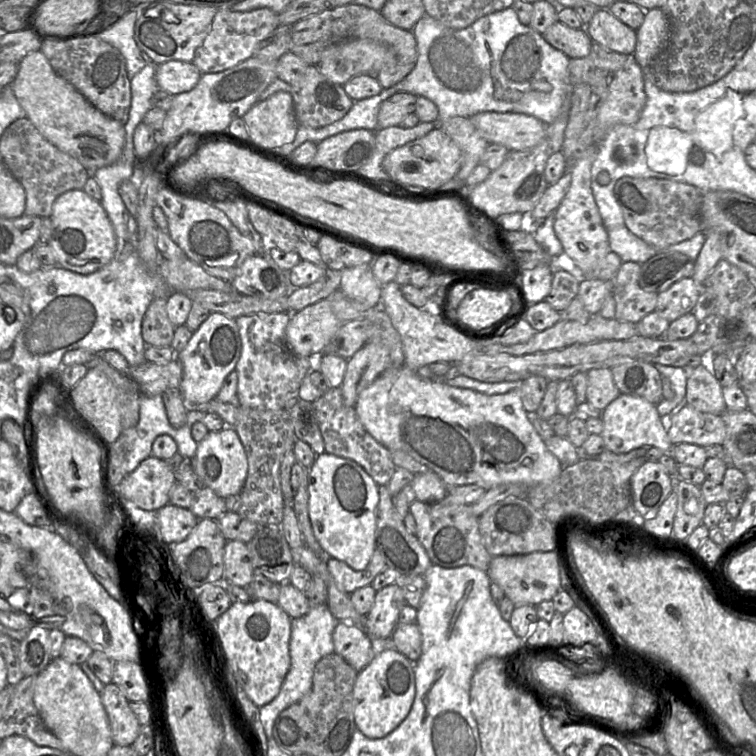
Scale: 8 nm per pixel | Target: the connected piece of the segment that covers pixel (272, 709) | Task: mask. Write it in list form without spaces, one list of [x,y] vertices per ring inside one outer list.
[[[327,604],[311,605],[307,614],[291,620],[289,670],[277,696],[270,703],[259,708],[260,721],[266,738],[272,738],[272,727],[279,713],[299,701],[310,691],[316,663],[324,656],[334,652],[332,633],[338,622],[331,614]]]

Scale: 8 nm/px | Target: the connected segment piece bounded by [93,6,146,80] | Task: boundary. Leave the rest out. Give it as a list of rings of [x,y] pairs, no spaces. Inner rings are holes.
[[[133,6],[130,11],[125,13],[115,23],[109,22],[93,35],[120,51],[125,59],[129,80],[146,65],[134,40],[136,19],[137,8]]]

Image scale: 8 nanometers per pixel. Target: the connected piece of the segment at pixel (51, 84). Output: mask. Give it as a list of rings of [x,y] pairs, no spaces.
[[[40,50],[28,53],[19,62],[12,88],[26,117],[38,132],[59,150],[76,159],[87,171],[112,165],[121,156],[125,143],[124,125],[97,110],[73,85],[54,71]]]

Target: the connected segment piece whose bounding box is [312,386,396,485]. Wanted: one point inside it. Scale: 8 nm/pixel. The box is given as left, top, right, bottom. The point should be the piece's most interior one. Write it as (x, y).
(344, 436)

